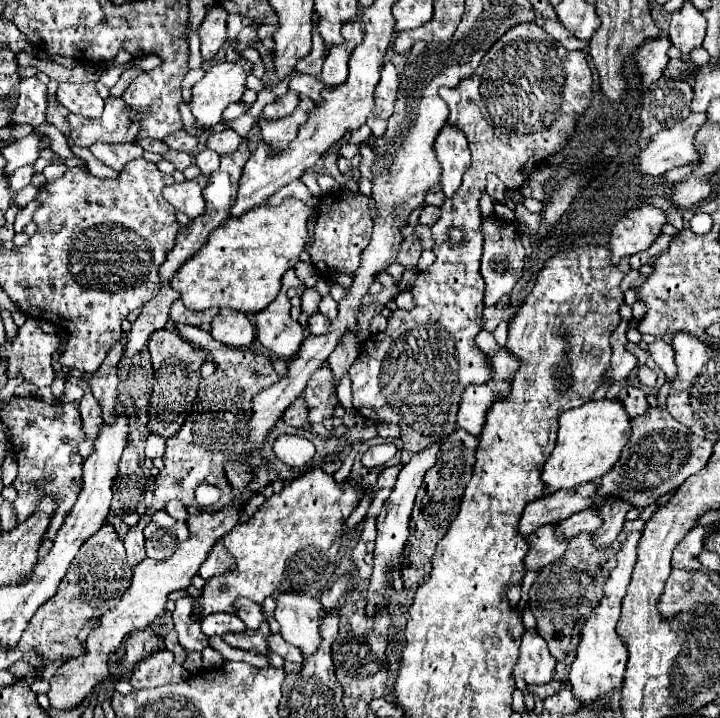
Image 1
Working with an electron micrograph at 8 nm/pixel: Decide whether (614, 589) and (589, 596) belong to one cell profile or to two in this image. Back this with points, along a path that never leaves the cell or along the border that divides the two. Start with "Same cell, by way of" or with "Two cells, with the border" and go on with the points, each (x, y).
Two cells, with the border (577, 650), (583, 626), (591, 617), (593, 610), (597, 608), (599, 602), (604, 598), (605, 584), (609, 579), (610, 573), (617, 565), (617, 551)

